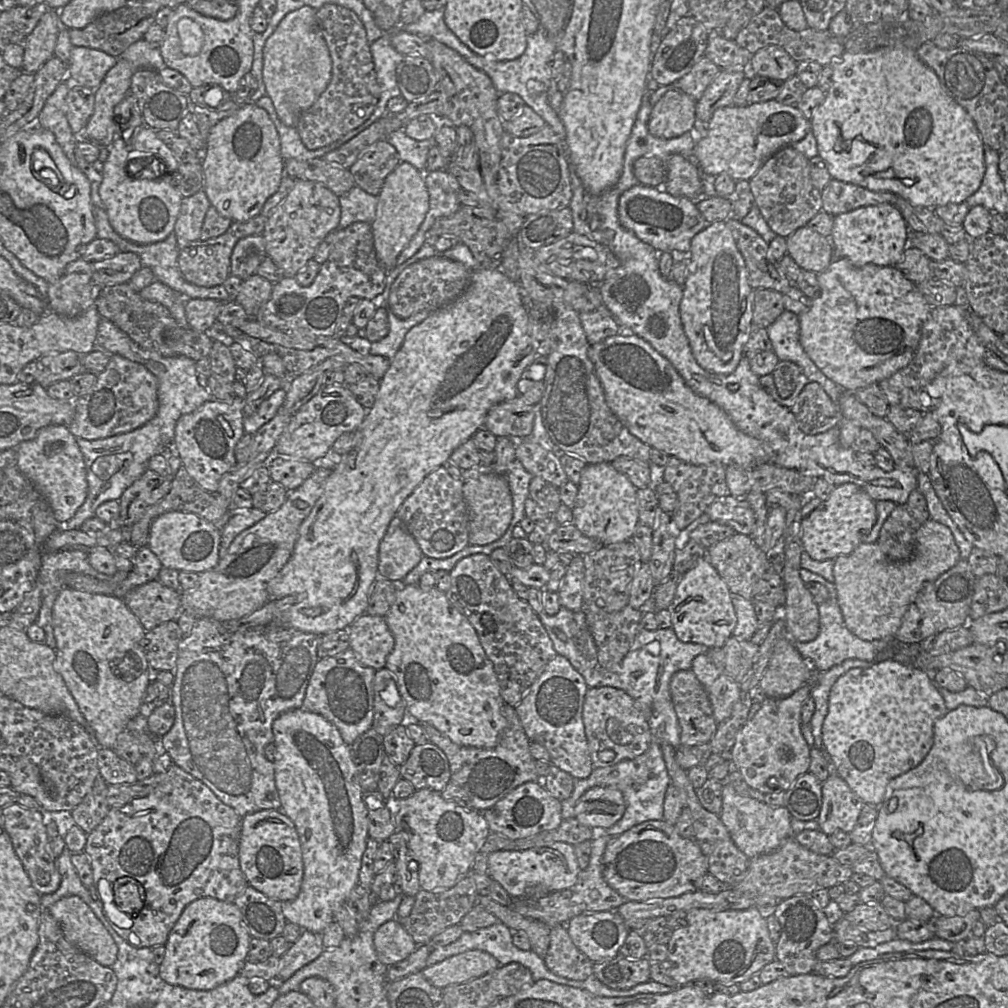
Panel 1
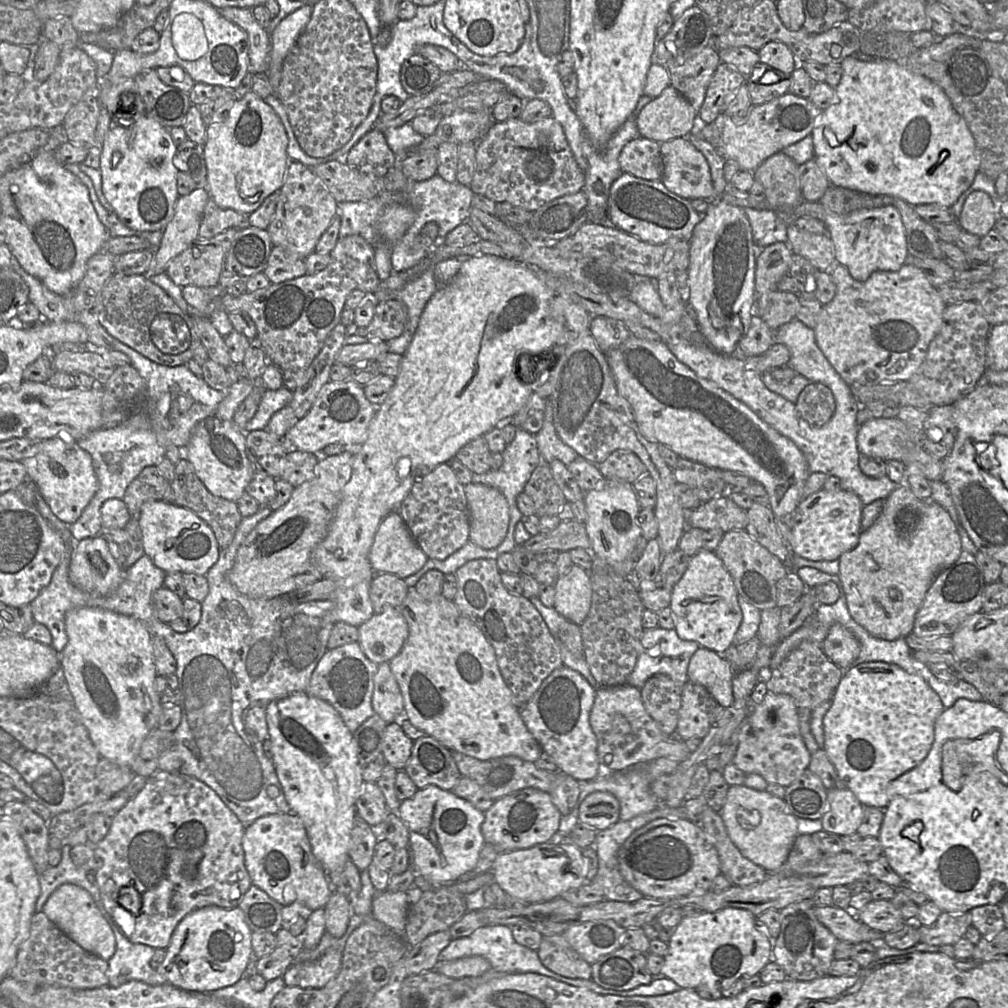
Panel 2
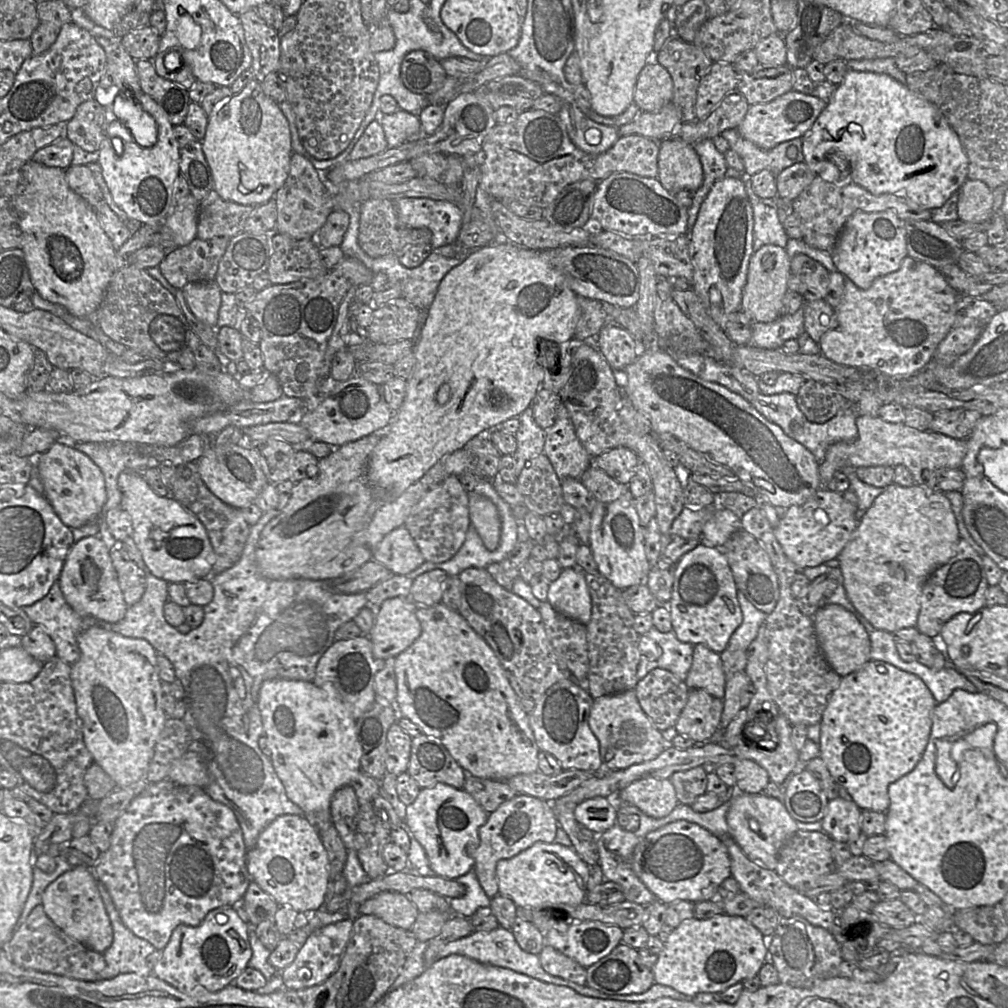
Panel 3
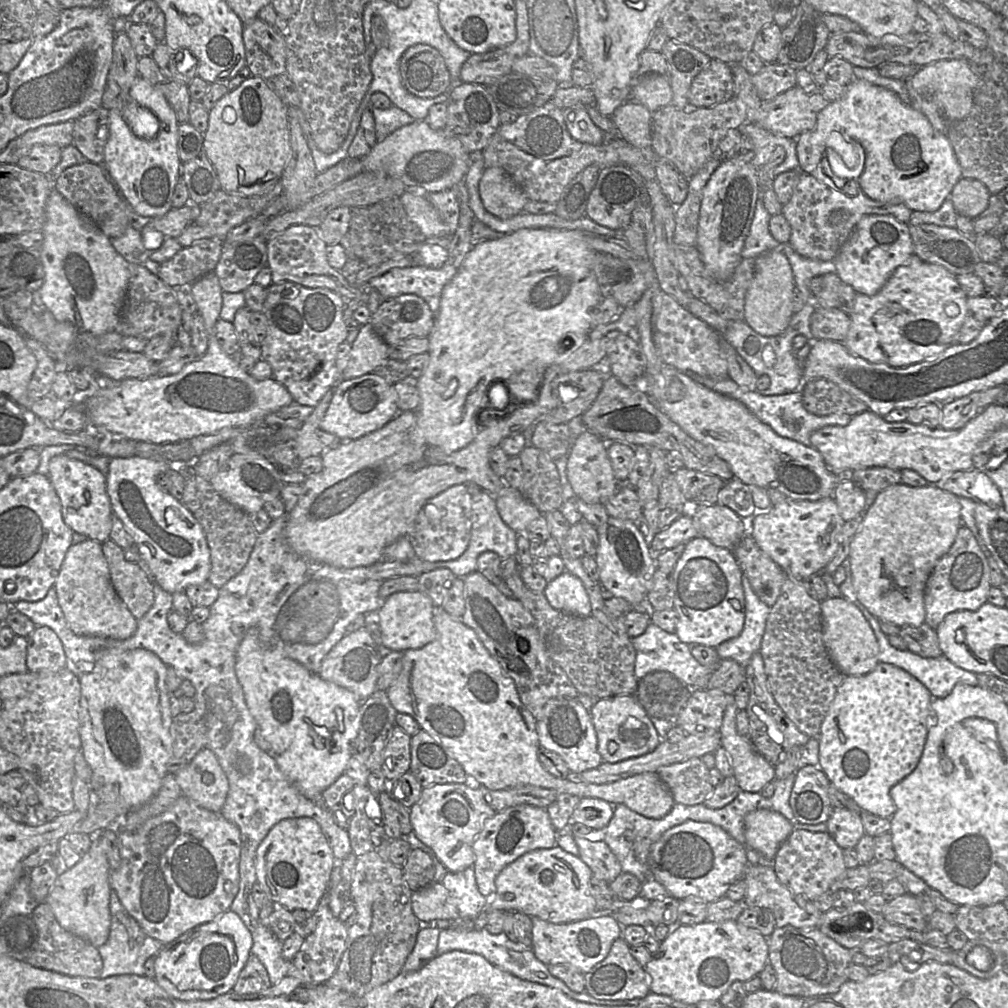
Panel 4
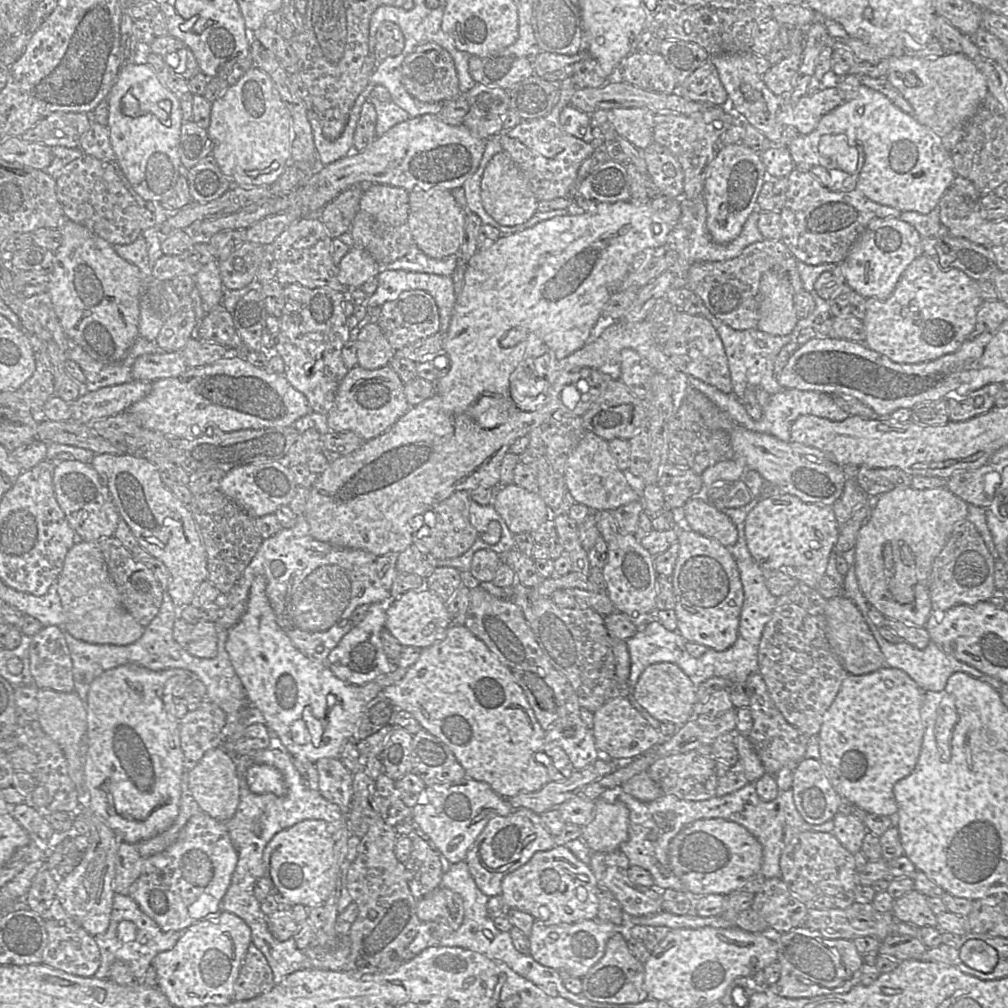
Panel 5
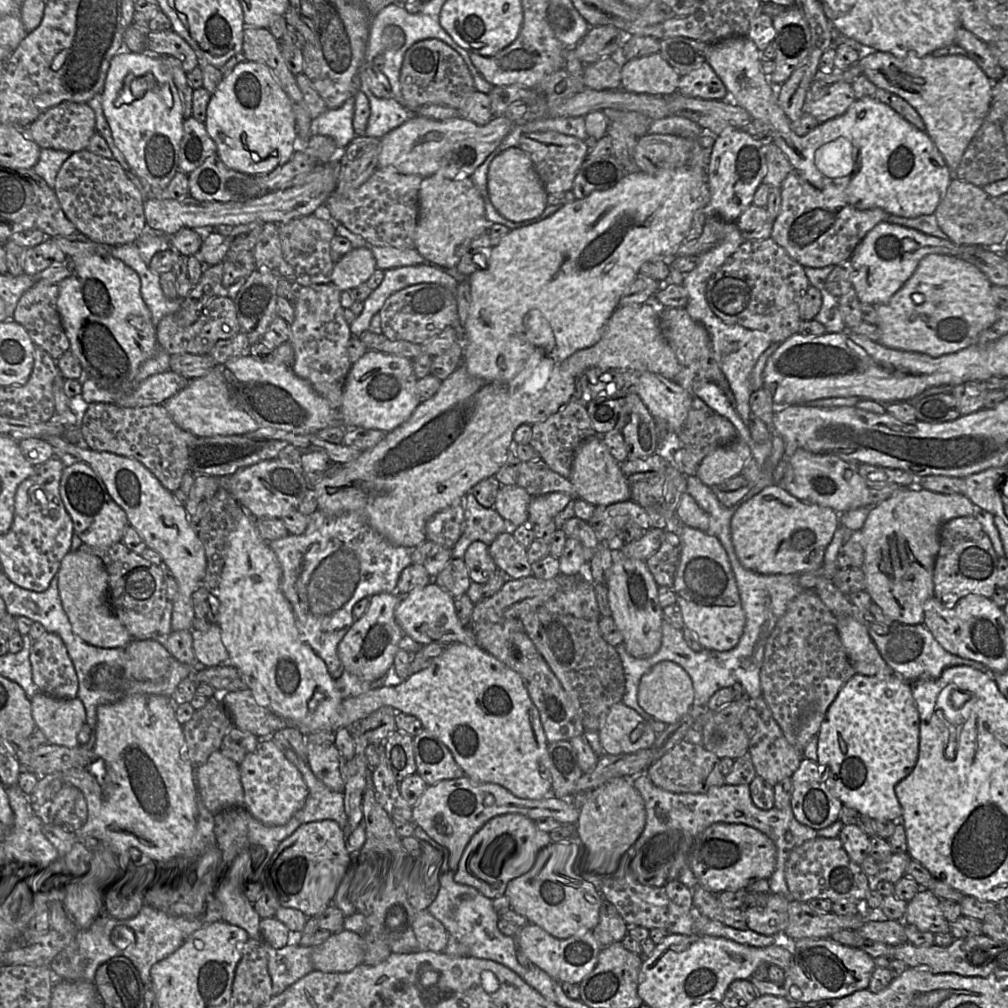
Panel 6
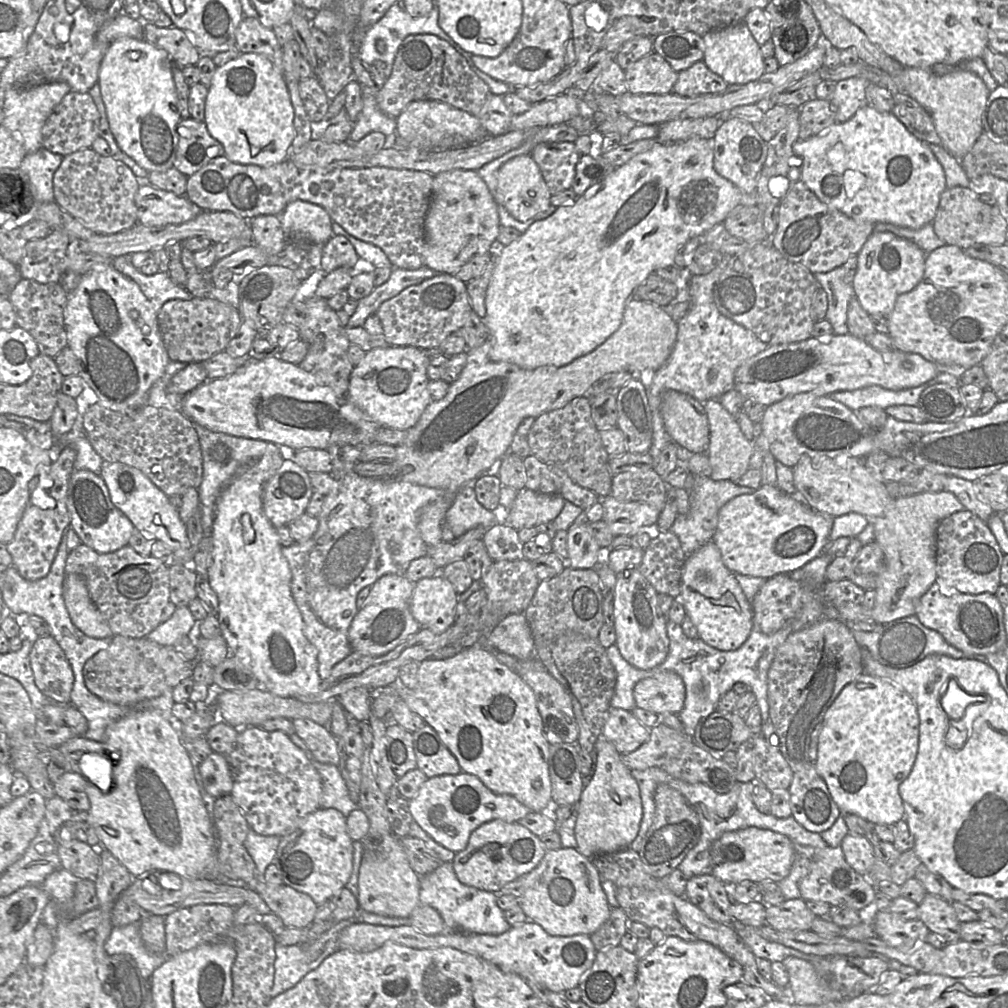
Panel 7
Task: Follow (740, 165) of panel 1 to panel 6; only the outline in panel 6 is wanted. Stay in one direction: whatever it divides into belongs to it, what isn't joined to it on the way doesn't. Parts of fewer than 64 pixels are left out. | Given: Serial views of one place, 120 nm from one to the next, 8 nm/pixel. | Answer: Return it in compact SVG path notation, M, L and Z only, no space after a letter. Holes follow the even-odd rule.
M839 81L829 85L826 95L821 99L805 101L803 112L823 123L844 114L855 100L851 83Z

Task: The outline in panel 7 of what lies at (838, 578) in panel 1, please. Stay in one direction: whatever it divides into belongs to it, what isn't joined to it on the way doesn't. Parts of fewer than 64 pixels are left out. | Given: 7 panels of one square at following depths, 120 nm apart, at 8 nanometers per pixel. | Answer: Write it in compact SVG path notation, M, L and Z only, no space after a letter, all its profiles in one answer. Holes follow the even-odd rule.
M943 490L895 498L883 515L870 518L875 541L885 556L885 565L875 588L876 601L871 610L873 621L887 624L915 616L918 601L937 581L937 526L944 518L964 509L953 493Z

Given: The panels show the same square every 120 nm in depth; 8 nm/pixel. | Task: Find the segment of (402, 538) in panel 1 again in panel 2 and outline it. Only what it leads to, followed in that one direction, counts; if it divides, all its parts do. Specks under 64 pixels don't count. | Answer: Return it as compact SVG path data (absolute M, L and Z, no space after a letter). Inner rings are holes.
M398 511L389 513L380 523L369 552L375 576L390 573L405 579L418 572L427 560Z

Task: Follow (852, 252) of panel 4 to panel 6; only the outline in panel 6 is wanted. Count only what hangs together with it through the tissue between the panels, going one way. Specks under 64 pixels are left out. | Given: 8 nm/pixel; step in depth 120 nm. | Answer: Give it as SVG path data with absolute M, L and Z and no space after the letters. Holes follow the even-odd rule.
M880 222L866 234L849 259L852 264L852 288L861 303L871 306L884 305L913 275L919 262L927 255L942 254L962 259L979 247L982 246L955 245L950 240L942 240L896 224ZM906 239L916 244L913 252L905 251Z

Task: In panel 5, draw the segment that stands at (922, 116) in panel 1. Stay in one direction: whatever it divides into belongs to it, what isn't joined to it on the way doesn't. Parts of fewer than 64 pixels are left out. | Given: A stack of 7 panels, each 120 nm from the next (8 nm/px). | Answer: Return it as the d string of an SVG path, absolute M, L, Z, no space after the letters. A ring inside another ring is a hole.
M863 84L859 87L856 98L842 103L825 114L811 133L800 134L785 146L780 146L788 148L795 169L812 174L820 182L820 177L811 171L814 167L837 169L834 161L822 156L819 152L819 140L826 134L845 134L849 144L860 145L863 148L865 160L857 178L856 190L869 200L900 212L914 211L929 214L938 208L940 199L953 185L956 178L951 152L944 148L940 138L928 127L920 124L914 116L903 112L884 94Z

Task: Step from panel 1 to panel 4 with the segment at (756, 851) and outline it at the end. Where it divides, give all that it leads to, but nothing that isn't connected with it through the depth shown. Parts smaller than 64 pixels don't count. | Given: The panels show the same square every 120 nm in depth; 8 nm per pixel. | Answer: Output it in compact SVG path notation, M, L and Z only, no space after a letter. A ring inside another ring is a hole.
M769 809L751 811L744 818L746 846L772 861L794 829L785 816Z

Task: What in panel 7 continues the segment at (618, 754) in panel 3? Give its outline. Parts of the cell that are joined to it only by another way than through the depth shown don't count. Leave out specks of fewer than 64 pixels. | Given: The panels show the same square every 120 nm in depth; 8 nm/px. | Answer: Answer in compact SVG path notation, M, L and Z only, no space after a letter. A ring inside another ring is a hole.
M610 707L602 737L610 741L620 754L628 754L649 739L650 729L630 711Z

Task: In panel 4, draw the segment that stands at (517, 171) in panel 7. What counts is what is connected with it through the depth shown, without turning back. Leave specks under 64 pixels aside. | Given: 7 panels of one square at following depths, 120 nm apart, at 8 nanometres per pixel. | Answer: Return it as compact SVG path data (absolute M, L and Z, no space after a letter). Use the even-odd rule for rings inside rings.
M500 167L484 170L479 192L485 209L501 219L522 213L525 204L530 200L512 177Z

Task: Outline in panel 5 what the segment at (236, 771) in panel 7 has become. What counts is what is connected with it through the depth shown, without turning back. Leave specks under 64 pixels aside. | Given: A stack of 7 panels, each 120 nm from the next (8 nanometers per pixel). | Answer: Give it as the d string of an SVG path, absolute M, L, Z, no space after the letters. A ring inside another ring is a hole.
M255 764L246 771L246 781L251 792L255 794L272 793L283 796L287 792L282 773L267 764Z

